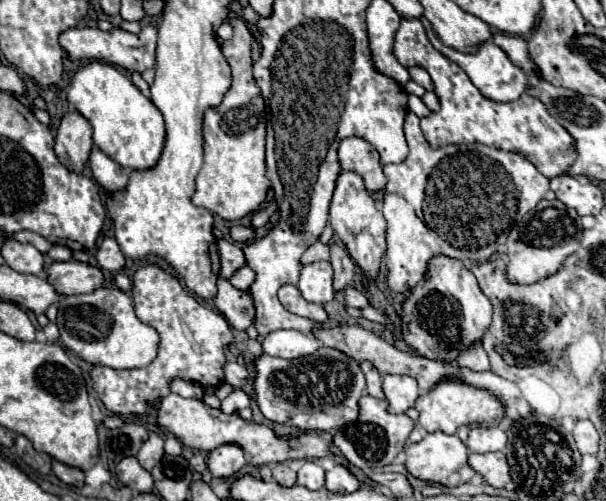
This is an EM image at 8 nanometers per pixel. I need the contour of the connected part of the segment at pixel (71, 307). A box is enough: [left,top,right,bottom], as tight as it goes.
[56,286,158,370]

